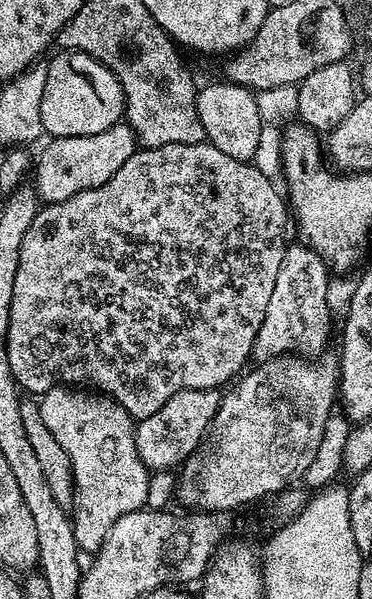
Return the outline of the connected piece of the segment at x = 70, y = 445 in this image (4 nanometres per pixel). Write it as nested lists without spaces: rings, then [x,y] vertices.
[[[59,386],[50,388],[41,393],[37,401],[40,410],[40,418],[44,418],[44,426],[52,430],[56,442],[64,446],[64,454],[72,462],[74,471],[74,506],[72,519],[74,521],[74,533],[79,549],[91,554],[97,552],[108,530],[116,522],[116,518],[124,518],[124,514],[132,514],[143,507],[142,504],[150,496],[151,473],[140,462],[140,454],[136,454],[136,438],[134,430],[136,421],[129,416],[112,397],[99,394],[94,390],[79,390],[74,386]]]

